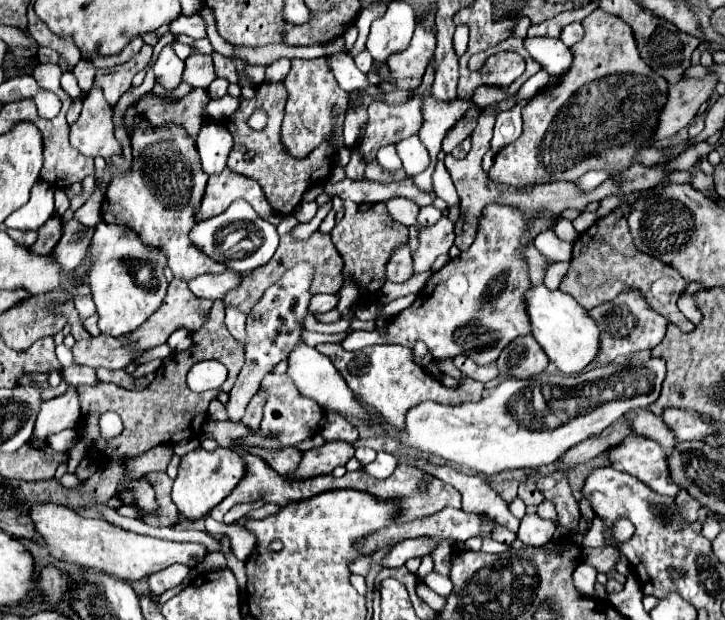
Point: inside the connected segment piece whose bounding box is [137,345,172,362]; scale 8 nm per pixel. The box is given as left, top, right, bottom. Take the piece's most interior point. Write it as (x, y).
(161, 351)

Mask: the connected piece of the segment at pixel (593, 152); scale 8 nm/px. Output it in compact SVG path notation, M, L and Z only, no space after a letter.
M593 10L583 20L585 36L571 46L573 64L559 76L559 84L545 86L523 106L523 134L495 154L495 162L489 170L491 180L509 186L529 186L557 180L577 180L589 170L605 170L613 178L631 166L643 148L653 146L653 136L659 122L659 110L667 102L667 80L651 72L641 60L631 26L621 18L603 10Z

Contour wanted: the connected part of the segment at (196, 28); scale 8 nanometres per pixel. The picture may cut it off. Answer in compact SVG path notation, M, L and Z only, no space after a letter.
M179 16L175 20L171 20L169 24L169 32L173 34L187 34L191 38L203 38L205 36L205 24L203 20L197 16Z

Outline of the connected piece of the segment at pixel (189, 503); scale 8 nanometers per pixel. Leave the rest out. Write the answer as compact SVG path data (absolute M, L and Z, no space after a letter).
M197 448L185 454L179 464L179 474L173 482L173 502L179 514L185 516L189 522L201 520L237 486L243 474L245 474L245 464L239 458L239 454L231 448L217 448L213 452Z

